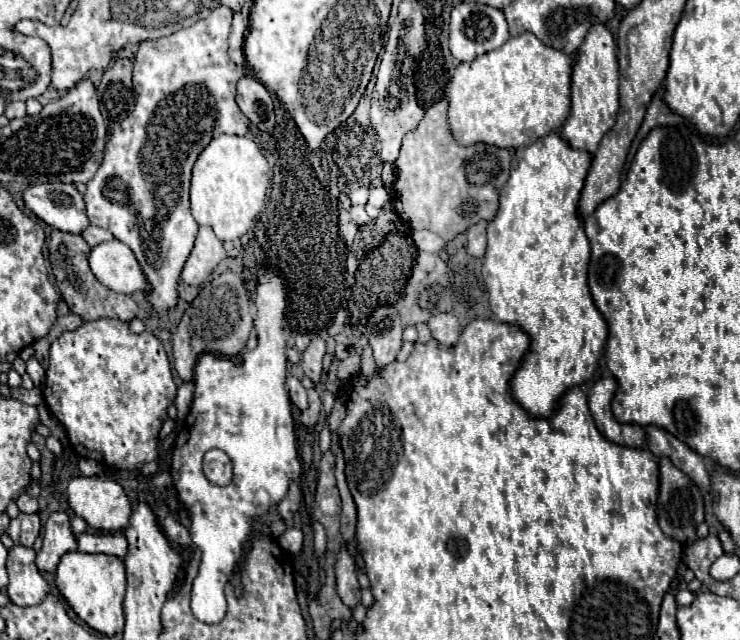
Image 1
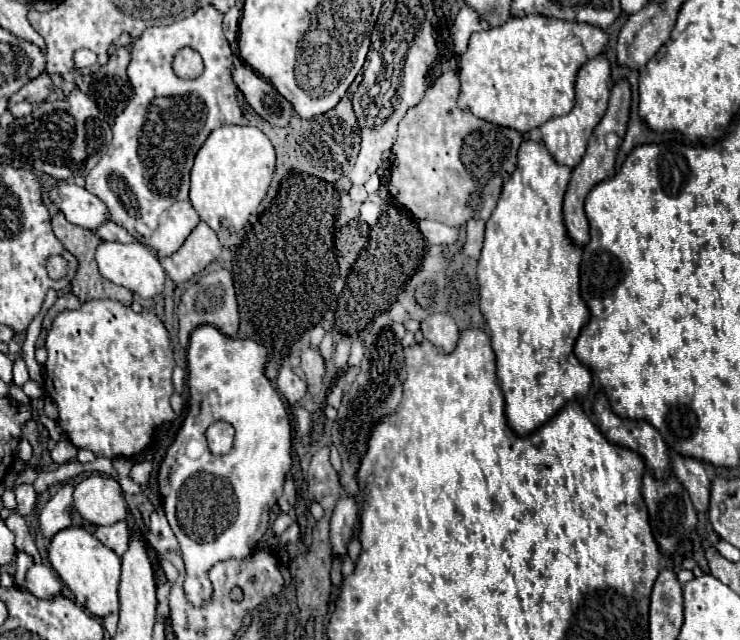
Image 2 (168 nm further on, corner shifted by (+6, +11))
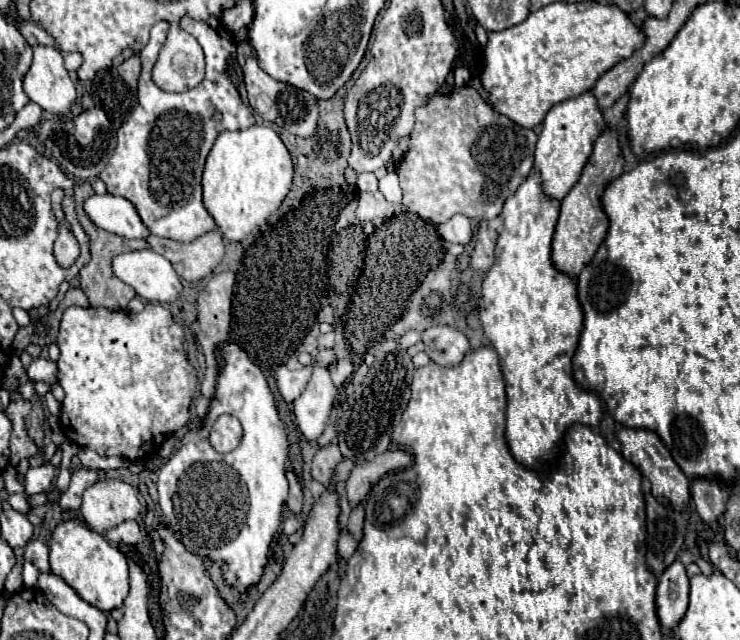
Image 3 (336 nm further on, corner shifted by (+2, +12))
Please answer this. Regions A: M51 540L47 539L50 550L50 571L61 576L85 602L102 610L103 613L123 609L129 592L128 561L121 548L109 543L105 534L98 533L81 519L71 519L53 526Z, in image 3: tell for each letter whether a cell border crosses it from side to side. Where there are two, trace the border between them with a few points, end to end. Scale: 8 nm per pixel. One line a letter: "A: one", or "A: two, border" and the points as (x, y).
A: one

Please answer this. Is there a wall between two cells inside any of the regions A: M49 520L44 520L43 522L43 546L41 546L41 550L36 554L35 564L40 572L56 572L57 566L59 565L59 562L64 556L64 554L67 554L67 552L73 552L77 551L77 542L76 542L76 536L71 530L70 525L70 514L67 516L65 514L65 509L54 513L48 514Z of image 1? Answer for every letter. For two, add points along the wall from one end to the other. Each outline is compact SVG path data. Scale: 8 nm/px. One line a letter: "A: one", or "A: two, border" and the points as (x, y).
A: one

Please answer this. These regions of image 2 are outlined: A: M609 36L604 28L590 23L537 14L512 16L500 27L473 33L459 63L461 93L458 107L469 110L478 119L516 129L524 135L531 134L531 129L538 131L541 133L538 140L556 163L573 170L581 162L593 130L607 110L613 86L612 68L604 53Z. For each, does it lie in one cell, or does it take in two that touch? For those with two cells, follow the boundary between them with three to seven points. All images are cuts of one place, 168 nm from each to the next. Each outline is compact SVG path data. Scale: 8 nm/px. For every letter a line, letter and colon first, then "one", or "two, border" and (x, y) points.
A: two, border (604, 53), (591, 58), (577, 72), (573, 106), (565, 114), (549, 118), (537, 130)

